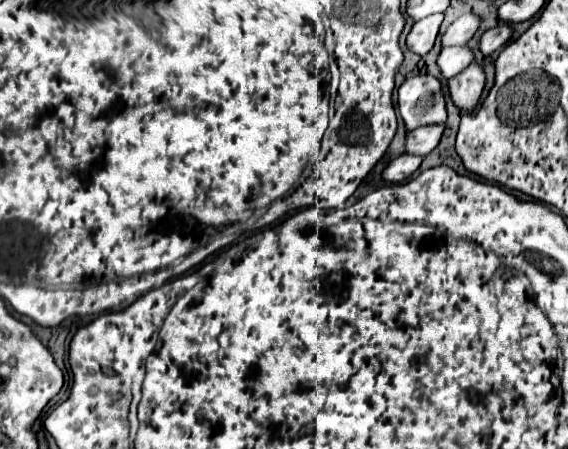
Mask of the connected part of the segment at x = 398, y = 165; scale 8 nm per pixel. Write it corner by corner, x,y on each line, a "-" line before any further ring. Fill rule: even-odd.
403,153
401,157
393,159
393,161
385,167
383,179
385,179
385,181
391,181
391,183
401,183
401,181
405,181
407,177
411,177
411,173
417,171
417,167
421,165
421,161
423,161
421,157

